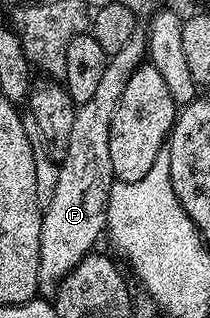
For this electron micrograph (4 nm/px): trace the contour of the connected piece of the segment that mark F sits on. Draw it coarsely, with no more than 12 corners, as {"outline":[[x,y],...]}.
{"outline":[[137,29],[77,106],[39,232],[40,297],[107,226],[111,116],[146,61]]}

